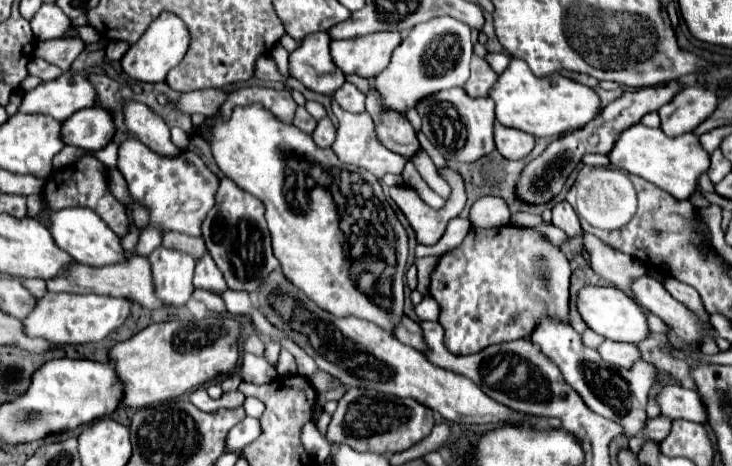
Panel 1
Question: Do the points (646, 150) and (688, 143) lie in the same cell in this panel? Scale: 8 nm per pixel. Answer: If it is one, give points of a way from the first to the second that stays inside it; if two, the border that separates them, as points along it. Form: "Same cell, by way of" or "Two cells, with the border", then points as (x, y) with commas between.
Same cell, by way of (667, 147)

